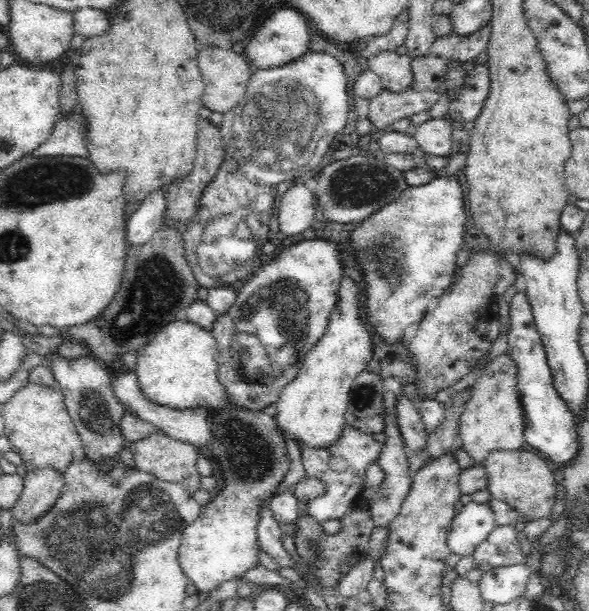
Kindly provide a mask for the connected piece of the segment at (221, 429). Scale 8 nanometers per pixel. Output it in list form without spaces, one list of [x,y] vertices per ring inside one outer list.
[[[176,319],[160,330],[136,357],[135,374],[141,394],[156,405],[170,409],[185,410],[188,408],[208,408],[210,422],[214,424],[216,437],[205,451],[212,449],[214,459],[220,465],[220,475],[224,475],[224,489],[216,501],[201,509],[200,515],[193,524],[186,526],[182,541],[177,551],[177,558],[187,581],[192,581],[199,592],[217,593],[224,581],[241,577],[243,573],[256,563],[256,523],[258,523],[258,508],[262,500],[272,499],[276,494],[278,484],[288,473],[290,461],[283,435],[277,430],[270,411],[250,413],[246,409],[237,409],[229,405],[228,394],[223,389],[222,382],[217,378],[217,345],[212,334],[202,327],[185,319]]]

